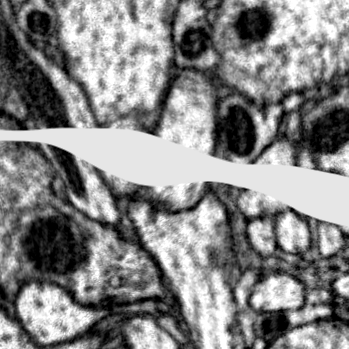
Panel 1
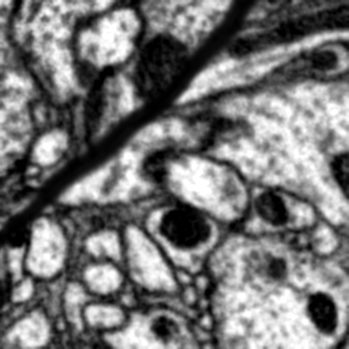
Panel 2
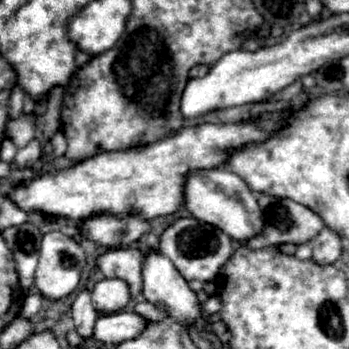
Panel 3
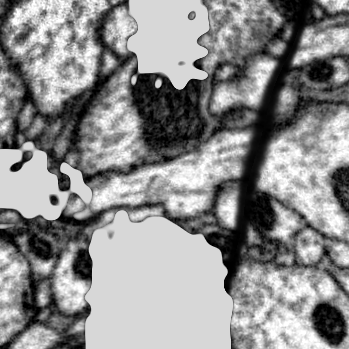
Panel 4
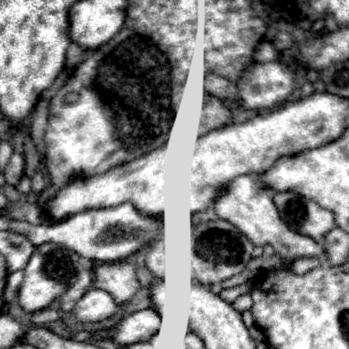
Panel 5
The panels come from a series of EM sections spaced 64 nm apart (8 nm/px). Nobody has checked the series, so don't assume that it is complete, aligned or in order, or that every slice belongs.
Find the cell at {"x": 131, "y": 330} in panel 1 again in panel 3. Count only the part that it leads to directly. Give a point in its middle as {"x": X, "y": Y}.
{"x": 22, "y": 131}

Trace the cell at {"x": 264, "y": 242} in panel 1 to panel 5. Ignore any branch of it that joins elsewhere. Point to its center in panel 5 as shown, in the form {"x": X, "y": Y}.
{"x": 120, "y": 280}

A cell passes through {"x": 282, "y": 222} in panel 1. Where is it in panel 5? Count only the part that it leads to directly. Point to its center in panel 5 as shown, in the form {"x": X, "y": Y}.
{"x": 99, "y": 305}

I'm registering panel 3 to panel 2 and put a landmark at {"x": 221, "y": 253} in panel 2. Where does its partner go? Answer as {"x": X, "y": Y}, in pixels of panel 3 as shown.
{"x": 227, "y": 262}

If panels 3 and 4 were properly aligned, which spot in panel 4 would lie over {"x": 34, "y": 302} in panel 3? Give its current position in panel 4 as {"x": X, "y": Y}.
{"x": 48, "y": 310}

